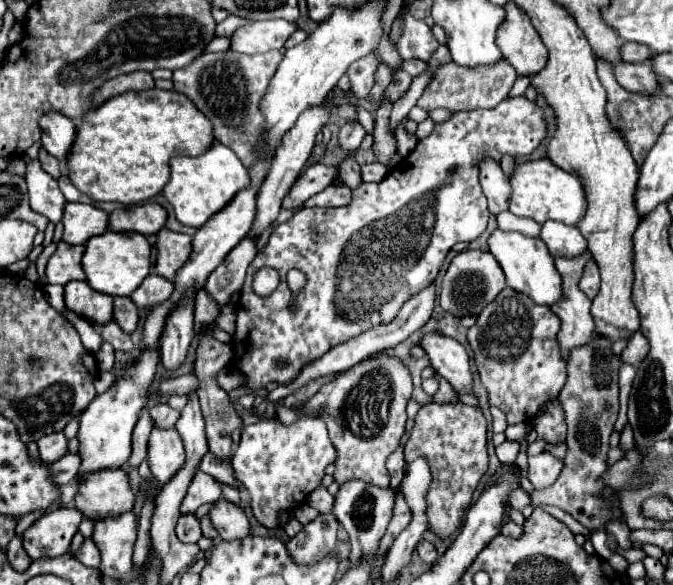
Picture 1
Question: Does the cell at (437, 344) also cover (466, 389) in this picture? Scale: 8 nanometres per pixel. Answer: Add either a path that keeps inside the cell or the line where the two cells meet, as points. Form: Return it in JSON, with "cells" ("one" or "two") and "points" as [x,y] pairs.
{"cells":"one","points":[[457,364]]}

